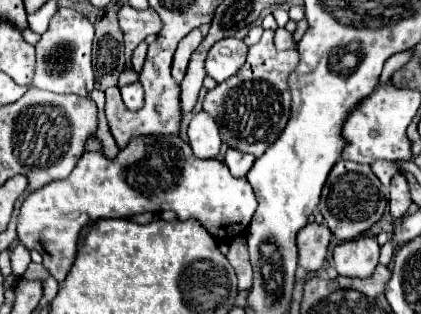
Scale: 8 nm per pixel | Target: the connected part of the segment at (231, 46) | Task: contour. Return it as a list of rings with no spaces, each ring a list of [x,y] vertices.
[[[222,38],[218,40],[206,58],[206,74],[216,82],[224,82],[236,74],[246,62],[246,44],[240,38]]]

